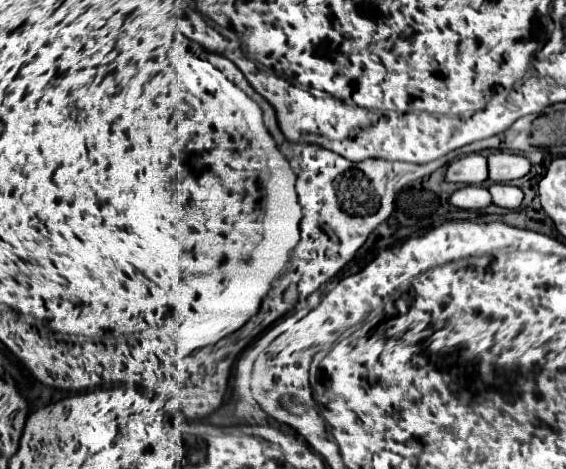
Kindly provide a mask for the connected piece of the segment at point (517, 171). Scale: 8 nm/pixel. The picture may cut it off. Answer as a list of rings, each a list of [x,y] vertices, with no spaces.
[[[511,152],[491,154],[487,158],[487,166],[489,166],[489,180],[493,180],[493,182],[517,180],[517,178],[525,176],[531,168],[527,158],[523,158],[519,154],[511,154]]]

